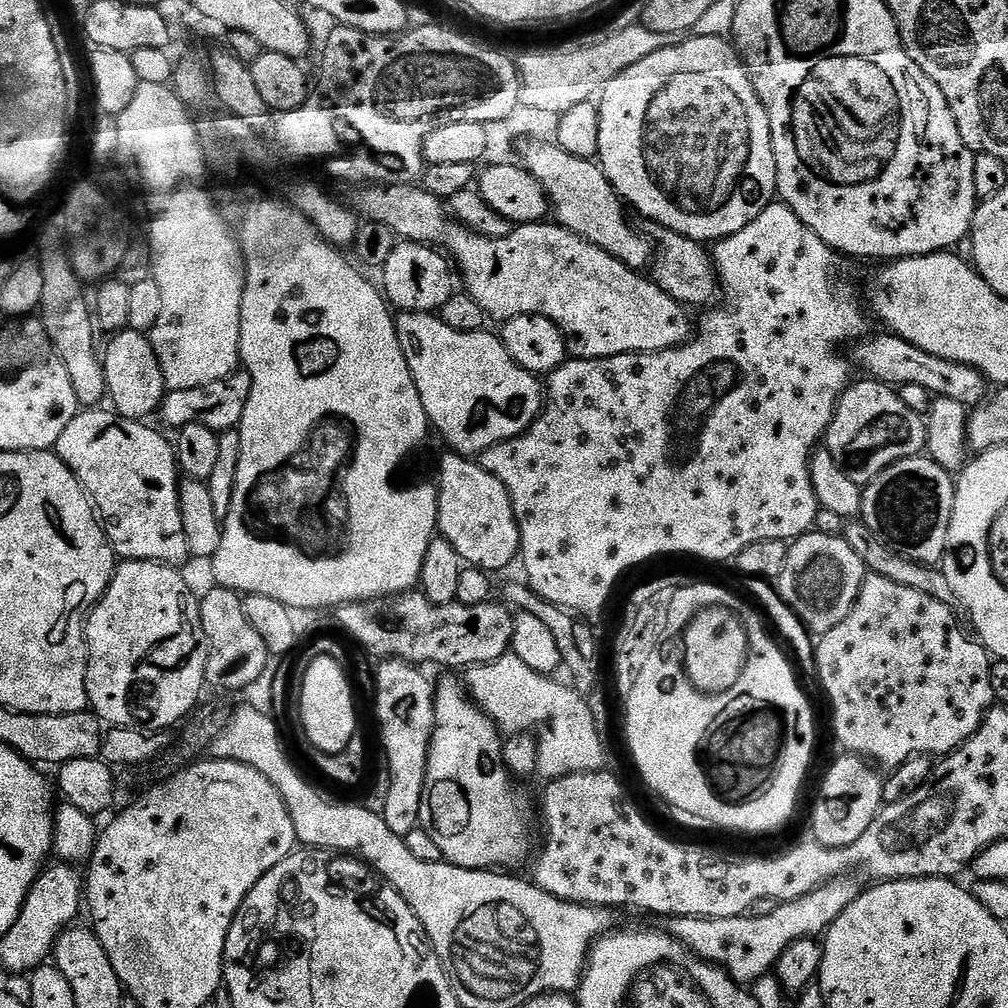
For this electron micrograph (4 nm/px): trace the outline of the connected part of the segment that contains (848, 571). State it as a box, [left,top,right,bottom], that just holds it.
[778,531,866,636]

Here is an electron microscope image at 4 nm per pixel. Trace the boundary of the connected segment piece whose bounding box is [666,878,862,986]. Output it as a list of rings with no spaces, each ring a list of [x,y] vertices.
[[[841,878],[831,880],[823,884],[818,890],[806,894],[797,900],[786,900],[775,905],[773,912],[757,914],[745,914],[734,918],[686,918],[685,916],[673,916],[667,921],[666,930],[678,942],[685,944],[689,950],[701,960],[706,960],[716,967],[724,969],[737,984],[751,986],[775,969],[778,958],[782,958],[782,950],[799,940],[820,938],[827,933],[828,928],[860,897],[861,885],[855,884],[855,879]]]

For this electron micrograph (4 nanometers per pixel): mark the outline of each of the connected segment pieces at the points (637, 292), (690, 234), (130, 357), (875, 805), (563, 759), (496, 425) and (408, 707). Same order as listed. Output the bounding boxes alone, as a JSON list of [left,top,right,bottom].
[[351,183,694,360],[598,36,777,242],[102,330,166,421],[812,754,885,848],[466,654,605,782],[395,312,546,458],[376,659,436,837]]

